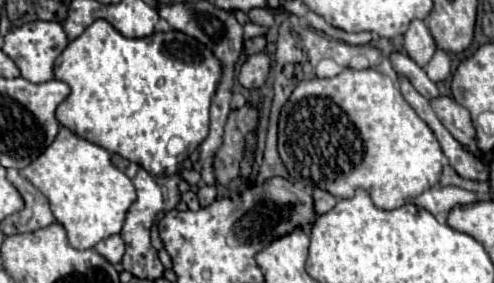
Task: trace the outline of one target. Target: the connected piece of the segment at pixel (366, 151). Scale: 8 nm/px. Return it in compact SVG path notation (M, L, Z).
M350 67L332 79L300 81L294 87L278 119L278 153L294 181L324 189L338 199L352 197L362 187L378 209L398 209L436 185L442 175L444 157L432 129L406 103L390 77L376 69L354 71Z

